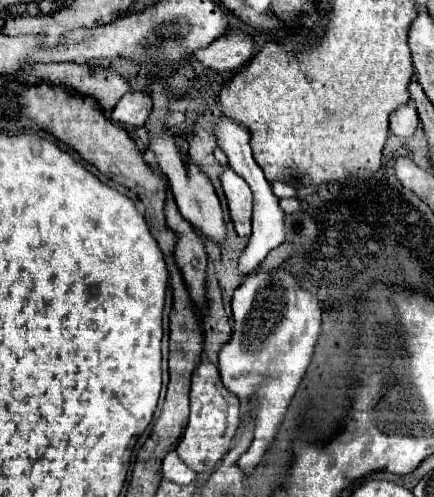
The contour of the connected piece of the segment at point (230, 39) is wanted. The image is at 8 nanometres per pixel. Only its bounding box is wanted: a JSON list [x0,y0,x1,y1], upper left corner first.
[193,33,253,71]

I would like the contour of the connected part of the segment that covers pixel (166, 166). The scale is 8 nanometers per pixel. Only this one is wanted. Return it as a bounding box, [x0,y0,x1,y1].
[147,83,225,243]

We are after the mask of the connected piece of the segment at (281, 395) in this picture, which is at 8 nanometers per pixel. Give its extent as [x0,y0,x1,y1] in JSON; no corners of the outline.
[219,267,321,471]

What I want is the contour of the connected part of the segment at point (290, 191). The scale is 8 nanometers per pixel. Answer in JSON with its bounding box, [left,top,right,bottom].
[271,181,297,197]

